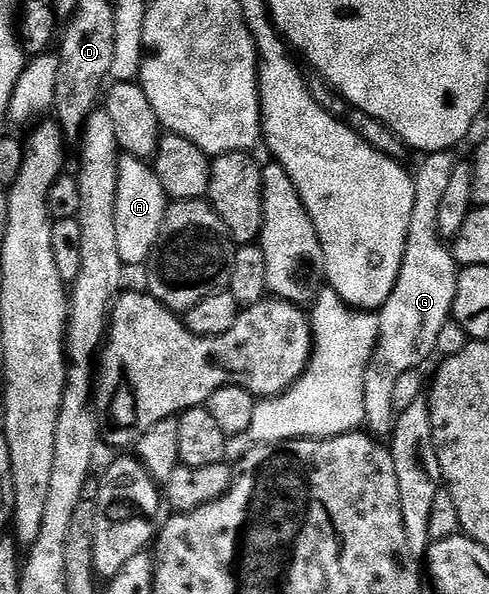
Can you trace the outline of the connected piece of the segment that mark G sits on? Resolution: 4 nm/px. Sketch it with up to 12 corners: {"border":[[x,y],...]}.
{"border":[[457,159],[414,168],[401,273],[378,308],[365,427],[390,436],[393,389],[422,368],[455,306],[460,266],[437,213]]}

